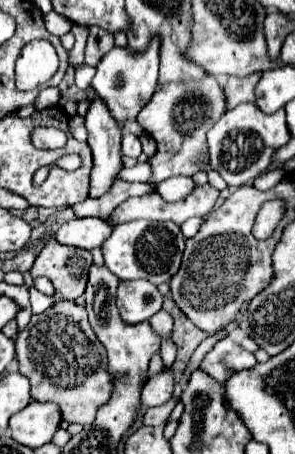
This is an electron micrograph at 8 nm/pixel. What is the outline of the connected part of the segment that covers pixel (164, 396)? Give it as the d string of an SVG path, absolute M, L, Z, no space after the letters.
M164 367L160 373L152 375L144 389L142 389L142 405L158 407L164 405L172 397L174 389L174 371L170 367Z

